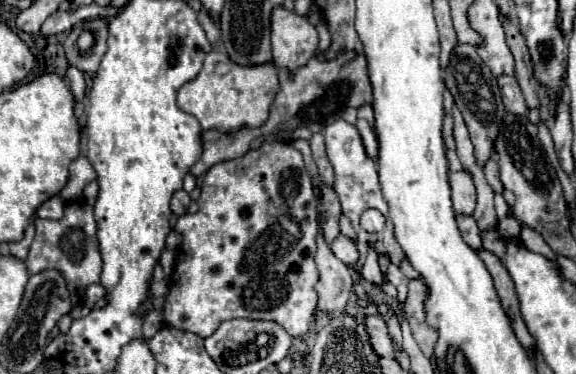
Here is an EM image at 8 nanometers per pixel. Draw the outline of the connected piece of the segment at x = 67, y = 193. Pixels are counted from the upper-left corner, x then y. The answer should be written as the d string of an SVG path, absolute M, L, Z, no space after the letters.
M85 156L75 158L69 166L69 172L71 172L71 176L69 176L67 186L59 192L59 196L61 196L65 202L79 200L79 198L83 196L84 187L97 178L91 162L89 162Z

